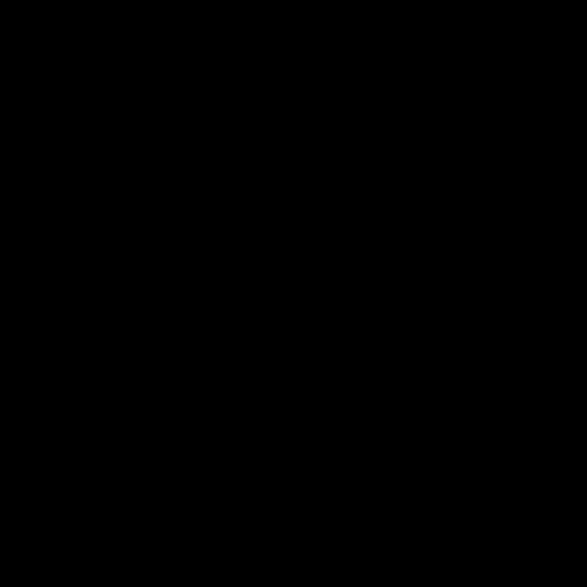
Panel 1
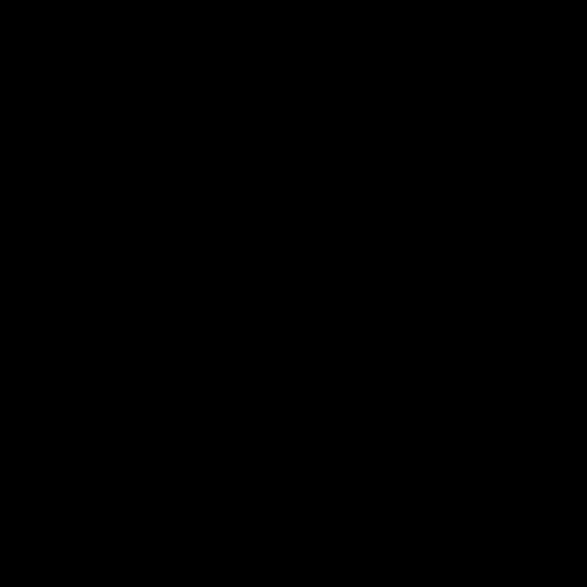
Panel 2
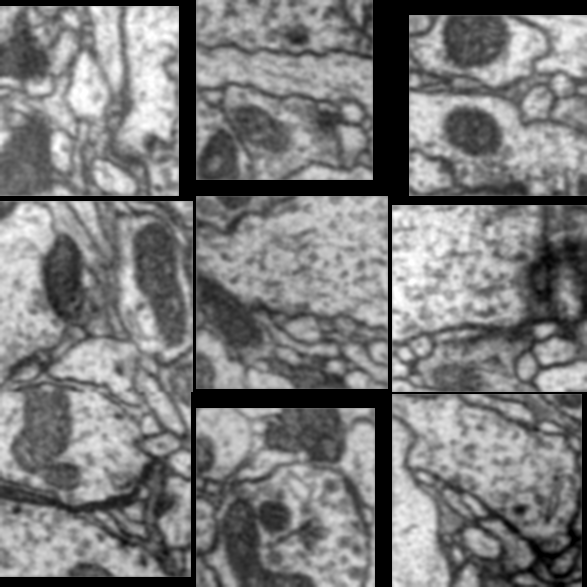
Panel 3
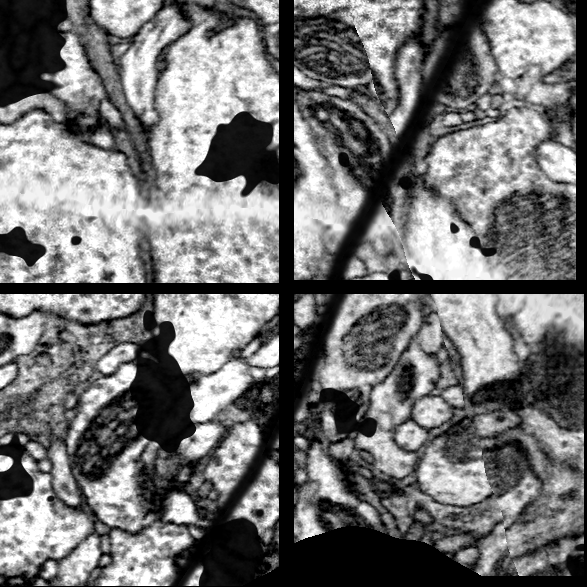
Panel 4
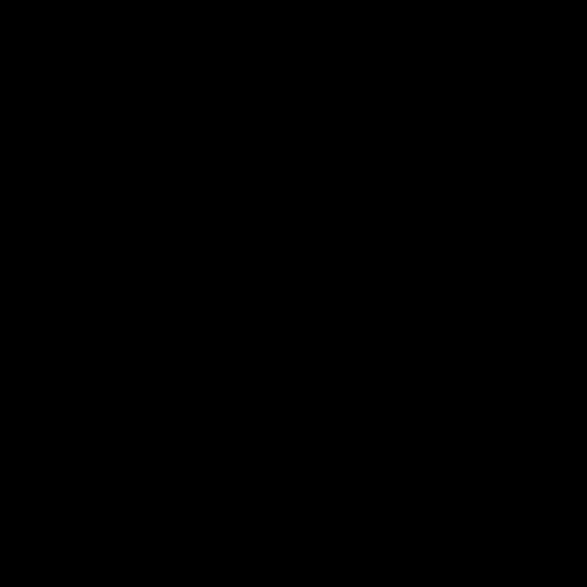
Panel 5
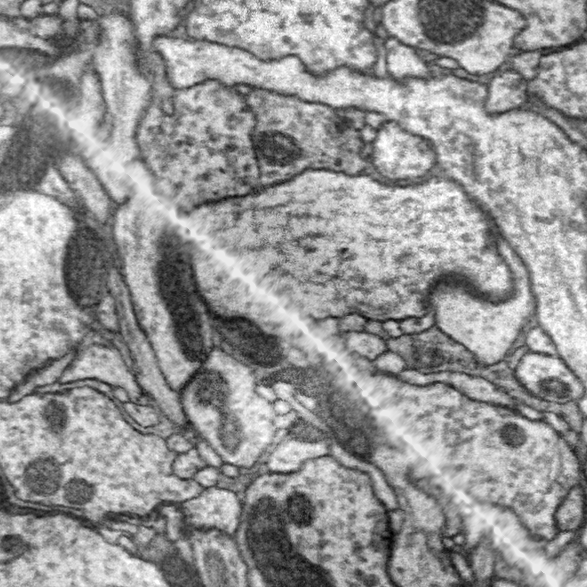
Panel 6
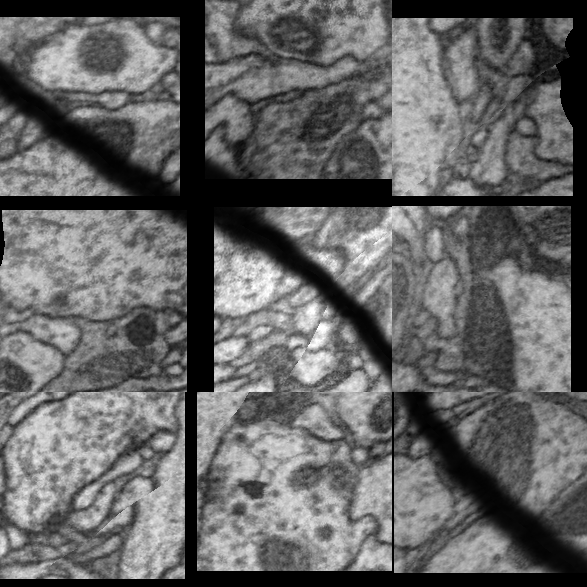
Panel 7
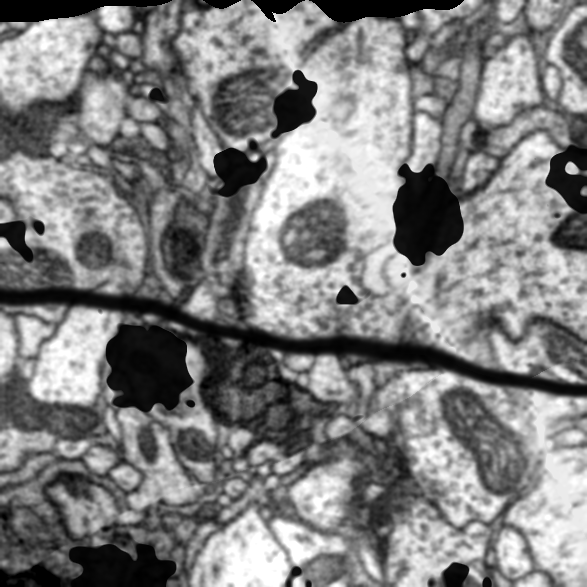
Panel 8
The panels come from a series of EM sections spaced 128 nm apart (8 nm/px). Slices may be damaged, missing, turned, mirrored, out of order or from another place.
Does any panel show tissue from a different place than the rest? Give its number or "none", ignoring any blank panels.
none

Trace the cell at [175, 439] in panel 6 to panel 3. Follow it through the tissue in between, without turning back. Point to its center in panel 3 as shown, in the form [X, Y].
[148, 424]

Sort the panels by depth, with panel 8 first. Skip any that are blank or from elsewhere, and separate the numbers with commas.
8, 4, 7, 3, 6

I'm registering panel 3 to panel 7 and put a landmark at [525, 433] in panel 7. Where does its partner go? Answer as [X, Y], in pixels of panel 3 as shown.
[26, 405]

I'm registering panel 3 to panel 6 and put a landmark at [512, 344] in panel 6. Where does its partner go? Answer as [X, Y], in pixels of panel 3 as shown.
[521, 361]

